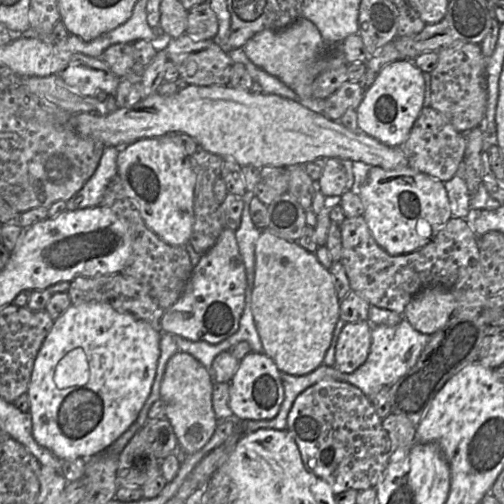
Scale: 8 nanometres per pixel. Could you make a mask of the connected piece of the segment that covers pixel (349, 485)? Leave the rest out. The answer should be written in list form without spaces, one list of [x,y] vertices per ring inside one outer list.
[[[323,379],[301,392],[288,417],[287,430],[293,436],[305,468],[327,482],[335,495],[349,489],[376,488],[389,463],[389,438],[370,399],[356,386],[335,379]]]

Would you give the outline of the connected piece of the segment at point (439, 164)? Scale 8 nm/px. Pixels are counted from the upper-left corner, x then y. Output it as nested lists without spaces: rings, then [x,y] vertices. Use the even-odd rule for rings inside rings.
[[[428,106],[422,108],[402,148],[410,167],[445,183],[456,175],[464,159],[466,137],[443,114]]]

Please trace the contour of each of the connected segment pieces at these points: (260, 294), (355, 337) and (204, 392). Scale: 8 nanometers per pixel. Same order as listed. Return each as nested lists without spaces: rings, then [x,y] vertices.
[[[270,229],[261,230],[261,234],[255,246],[255,278],[252,289],[252,314],[254,324],[261,339],[263,353],[274,361],[279,371],[294,376],[306,375],[323,364],[324,356],[332,341],[336,323],[340,319],[340,300],[337,297],[334,278],[330,271],[319,261],[316,254],[303,248],[297,241],[285,240],[273,233]]]
[[[368,320],[346,323],[338,337],[333,366],[346,374],[358,369],[368,357],[371,330],[372,324]]]
[[[178,351],[167,362],[160,386],[160,398],[165,403],[165,417],[171,423],[178,447],[185,455],[200,450],[212,437],[217,420],[212,406],[214,380],[192,355]]]

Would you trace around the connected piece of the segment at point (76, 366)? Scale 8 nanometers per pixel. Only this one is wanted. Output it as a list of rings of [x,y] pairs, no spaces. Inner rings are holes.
[[[82,348],[68,352],[57,364],[54,381],[59,389],[84,385],[90,378],[90,367]]]

